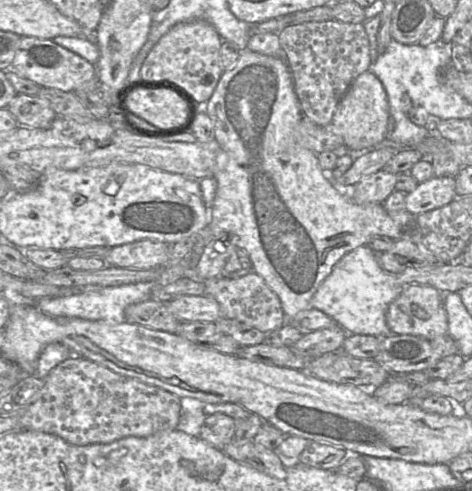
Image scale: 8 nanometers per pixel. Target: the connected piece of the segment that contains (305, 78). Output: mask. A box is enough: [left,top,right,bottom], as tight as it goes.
[278,19,371,125]

